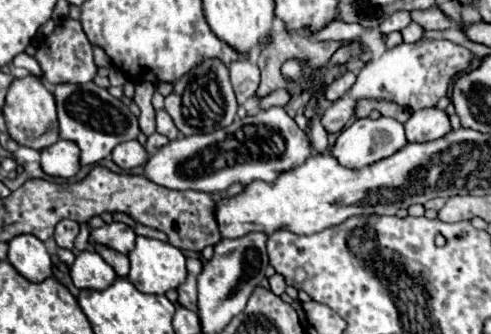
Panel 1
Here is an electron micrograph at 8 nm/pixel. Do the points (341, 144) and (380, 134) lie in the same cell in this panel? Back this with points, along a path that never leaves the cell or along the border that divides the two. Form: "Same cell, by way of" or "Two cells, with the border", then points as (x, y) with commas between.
Same cell, by way of (376, 133)

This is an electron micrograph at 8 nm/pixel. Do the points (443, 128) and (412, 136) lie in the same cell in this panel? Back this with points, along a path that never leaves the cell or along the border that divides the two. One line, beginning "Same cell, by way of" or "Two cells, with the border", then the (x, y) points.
Same cell, by way of (426, 124)

